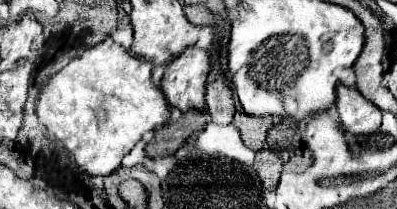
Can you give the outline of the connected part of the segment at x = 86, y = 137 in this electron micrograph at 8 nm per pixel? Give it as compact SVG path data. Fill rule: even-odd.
M107 37L87 47L81 55L73 57L63 69L49 77L37 99L37 117L41 125L45 125L47 131L51 131L67 147L77 165L81 165L89 175L105 177L121 165L121 159L141 141L145 133L165 125L171 117L171 107L163 91L151 81L151 69L153 65L149 61L131 55L127 49Z

